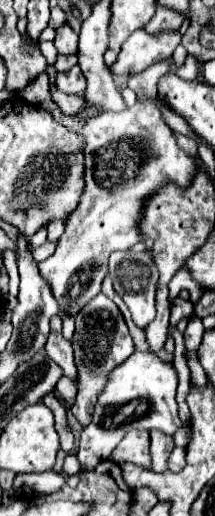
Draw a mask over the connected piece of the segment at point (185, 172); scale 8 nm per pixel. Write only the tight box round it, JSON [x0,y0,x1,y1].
[18,71,198,317]

